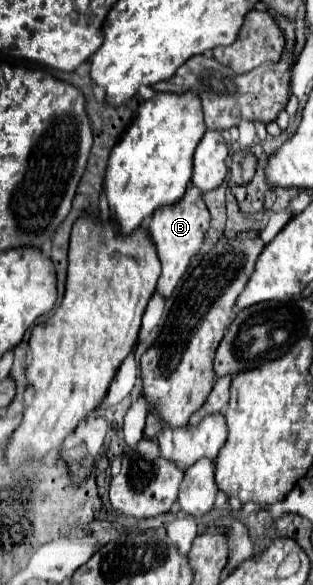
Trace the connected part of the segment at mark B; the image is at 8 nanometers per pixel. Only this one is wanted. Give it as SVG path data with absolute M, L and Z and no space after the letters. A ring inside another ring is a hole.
M189 186L185 196L179 200L179 204L169 204L167 208L157 208L157 212L151 216L149 234L157 246L157 254L159 254L161 266L163 266L163 272L161 272L159 284L157 284L157 292L161 292L165 298L171 296L173 288L185 274L185 270L191 262L191 256L195 256L199 252L199 248L203 244L203 236L209 230L211 218L209 218L209 210L201 196L203 196L203 192L199 192L199 188Z

